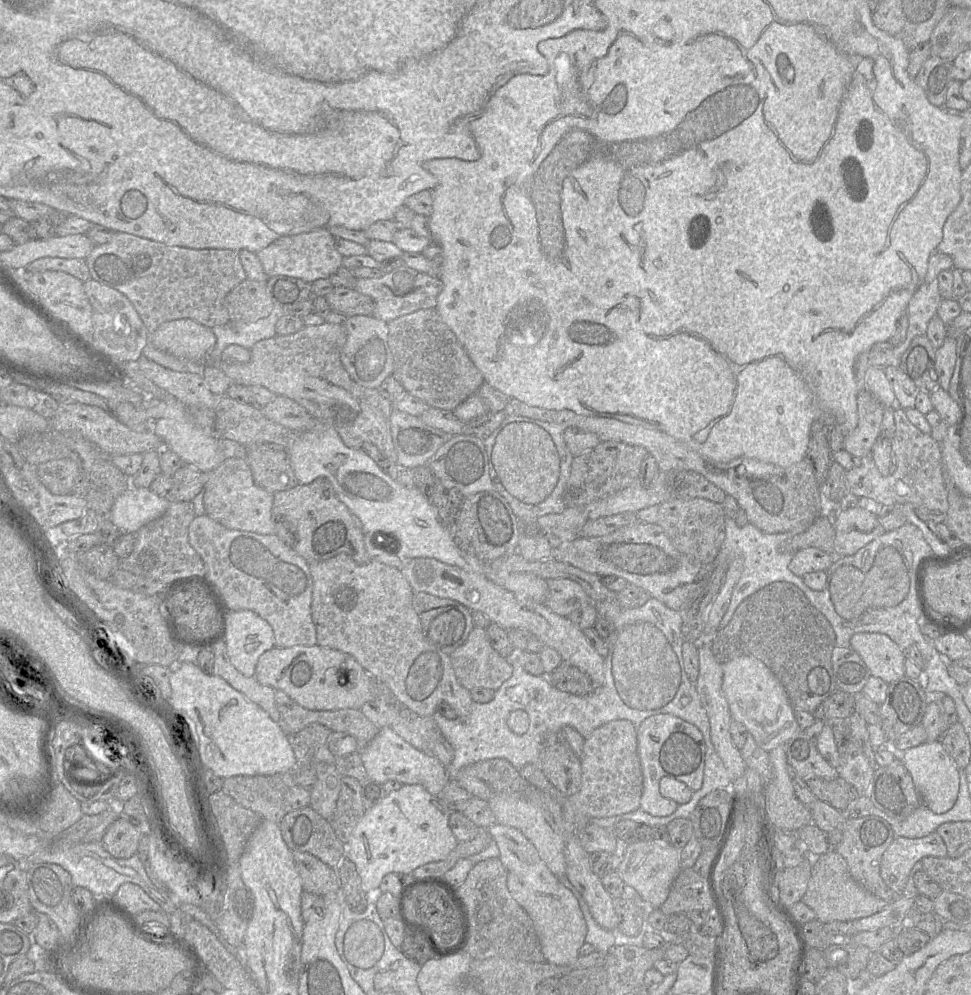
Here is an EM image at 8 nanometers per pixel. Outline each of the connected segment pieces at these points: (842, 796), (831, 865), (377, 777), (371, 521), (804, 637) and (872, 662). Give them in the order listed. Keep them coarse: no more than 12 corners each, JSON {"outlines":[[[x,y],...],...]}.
{"outlines":[[[840,776],[813,778],[818,800],[842,812],[859,796]],[[834,849],[813,859],[802,901],[821,923],[854,922],[891,902],[855,881]],[[391,727],[361,750],[378,784],[420,785],[437,797],[450,777],[440,761]],[[316,421],[288,451],[298,484],[331,483],[364,537],[545,604],[546,579],[460,550],[419,489]],[[791,582],[747,596],[714,635],[759,659],[793,708],[839,690],[831,624]],[[856,633],[850,647],[871,676],[906,675],[904,651],[887,635]]]}

